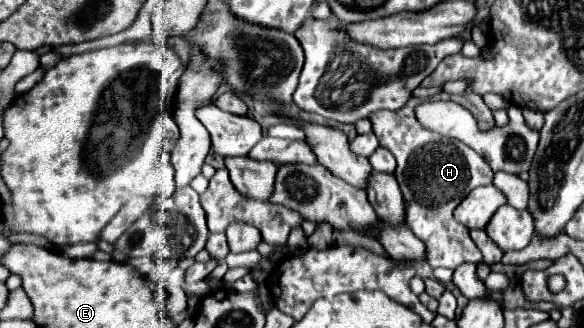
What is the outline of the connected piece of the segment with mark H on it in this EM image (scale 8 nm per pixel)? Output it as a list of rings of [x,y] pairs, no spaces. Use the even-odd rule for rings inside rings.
[[[410,98],[404,108],[396,112],[378,110],[372,112],[368,120],[372,122],[372,130],[380,146],[388,148],[398,162],[394,176],[404,194],[406,224],[426,244],[428,264],[432,268],[444,266],[454,270],[462,262],[480,262],[482,254],[472,242],[470,230],[456,222],[452,212],[474,188],[492,184],[494,172],[470,146],[456,138],[432,134],[428,128],[420,126],[418,118],[414,116],[414,108],[422,102],[422,98]]]

